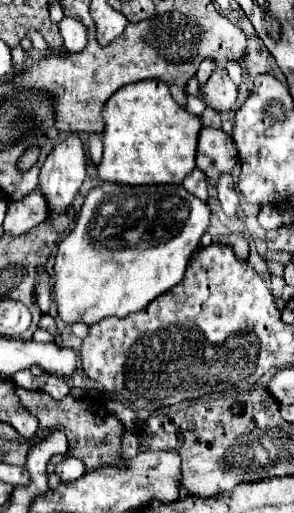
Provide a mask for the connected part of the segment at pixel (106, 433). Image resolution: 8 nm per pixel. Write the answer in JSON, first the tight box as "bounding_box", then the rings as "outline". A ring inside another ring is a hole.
{"bounding_box":[19,389,127,471],"outline":[[[19,389],[19,399],[23,407],[39,419],[37,433],[51,433],[51,431],[65,433],[69,439],[69,455],[81,459],[87,471],[101,467],[127,467],[125,459],[121,459],[121,439],[125,435],[125,427],[121,425],[119,419],[115,419],[115,415],[111,415],[105,407],[101,407],[99,401],[73,399],[71,395],[67,395],[61,401],[53,401],[45,393],[25,391],[25,389]]]}

